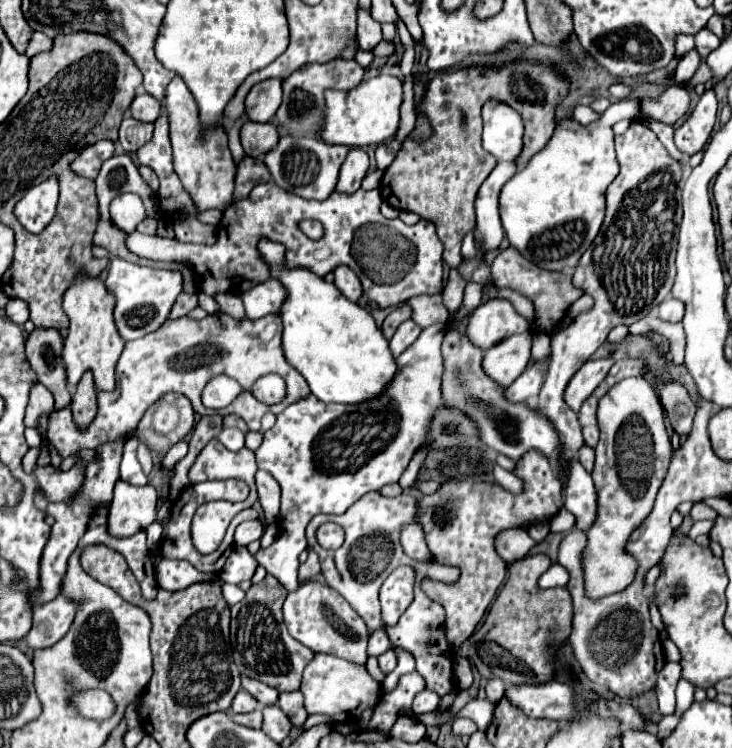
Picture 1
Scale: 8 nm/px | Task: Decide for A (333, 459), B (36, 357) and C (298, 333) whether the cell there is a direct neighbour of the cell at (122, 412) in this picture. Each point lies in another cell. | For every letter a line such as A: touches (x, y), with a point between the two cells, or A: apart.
A: touches (292, 403)
B: touches (61, 408)
C: touches (287, 360)

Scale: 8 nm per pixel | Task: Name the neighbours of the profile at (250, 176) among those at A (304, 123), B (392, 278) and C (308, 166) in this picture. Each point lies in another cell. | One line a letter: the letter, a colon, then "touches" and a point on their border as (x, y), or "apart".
A: apart
B: touches (251, 190)
C: touches (267, 168)

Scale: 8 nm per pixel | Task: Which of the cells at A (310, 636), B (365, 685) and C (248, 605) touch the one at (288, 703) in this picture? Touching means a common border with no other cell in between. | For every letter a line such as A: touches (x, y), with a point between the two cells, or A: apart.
A: apart
B: touches (303, 702)
C: touches (289, 691)

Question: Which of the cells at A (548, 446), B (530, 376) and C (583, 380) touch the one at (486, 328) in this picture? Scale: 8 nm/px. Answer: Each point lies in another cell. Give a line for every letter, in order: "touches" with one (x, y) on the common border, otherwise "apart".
A: touches (468, 337)
B: apart
C: apart

